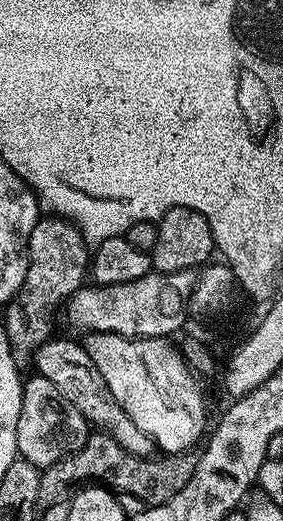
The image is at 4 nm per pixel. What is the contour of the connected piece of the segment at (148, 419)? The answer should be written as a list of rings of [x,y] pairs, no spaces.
[[[90,333],[83,344],[119,407],[127,411],[131,423],[146,433],[162,454],[192,450],[193,444],[206,436],[205,397],[193,378],[190,362],[176,344],[169,345],[173,343],[164,337],[130,339],[114,333]]]

